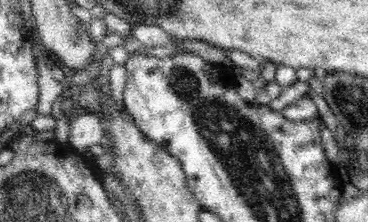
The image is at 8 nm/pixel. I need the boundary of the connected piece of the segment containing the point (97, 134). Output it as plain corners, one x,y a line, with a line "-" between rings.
77,111
69,120
67,144
74,150
84,153
94,145
101,145
104,121
100,121
98,114

